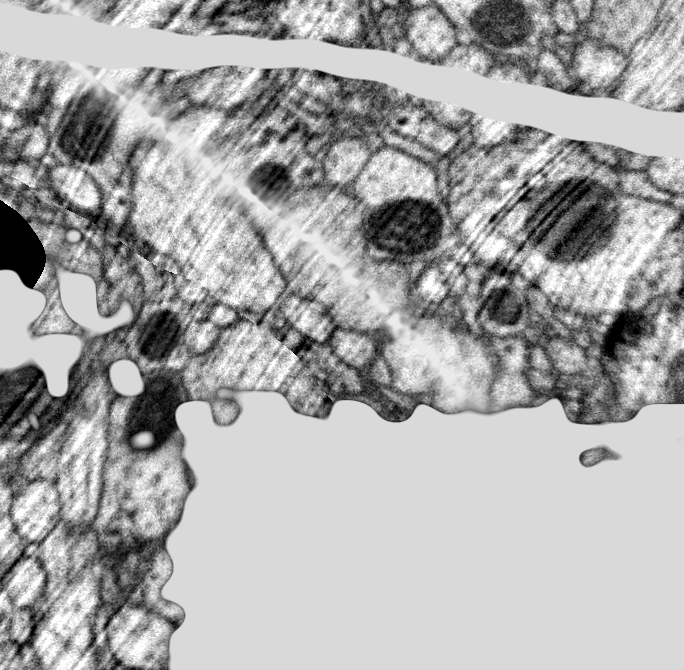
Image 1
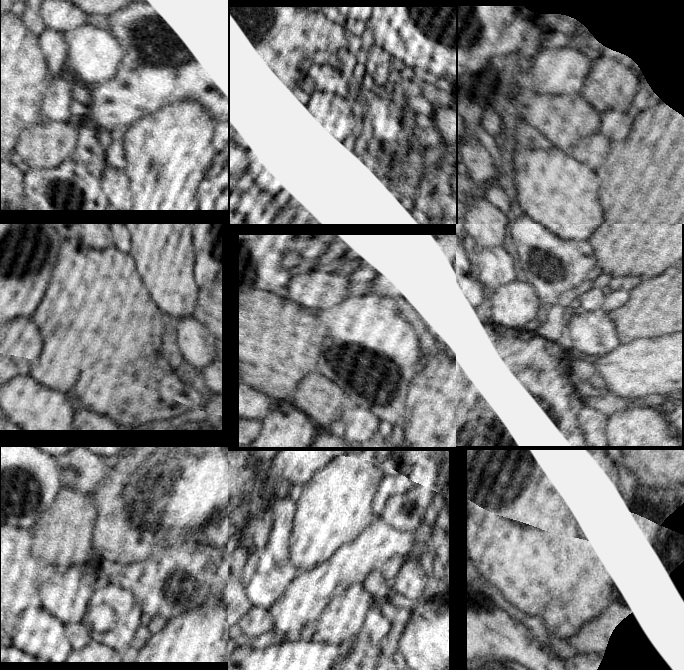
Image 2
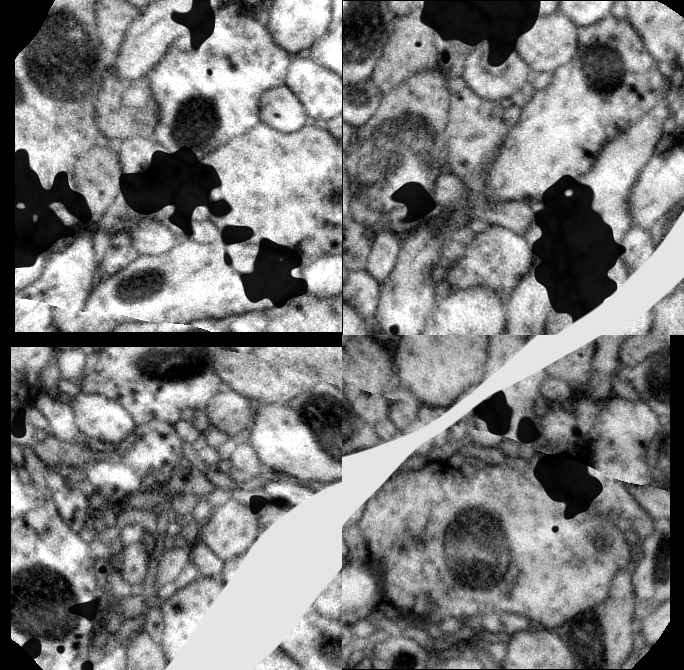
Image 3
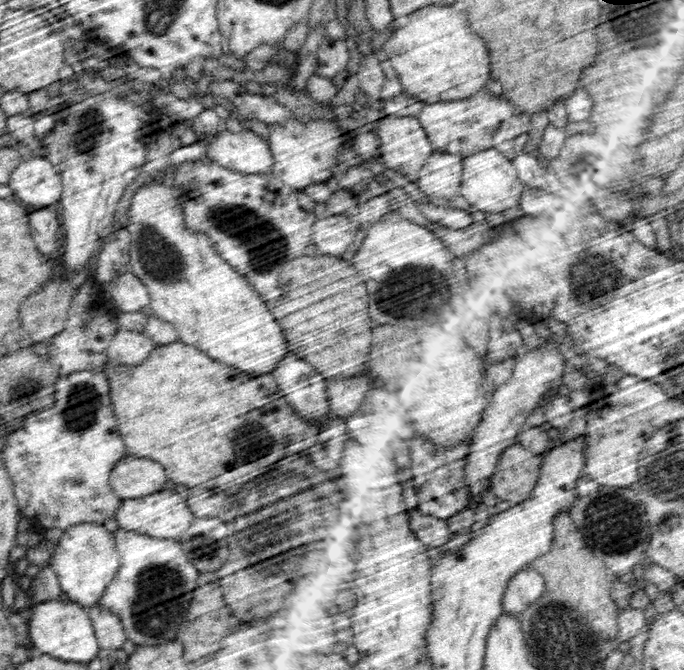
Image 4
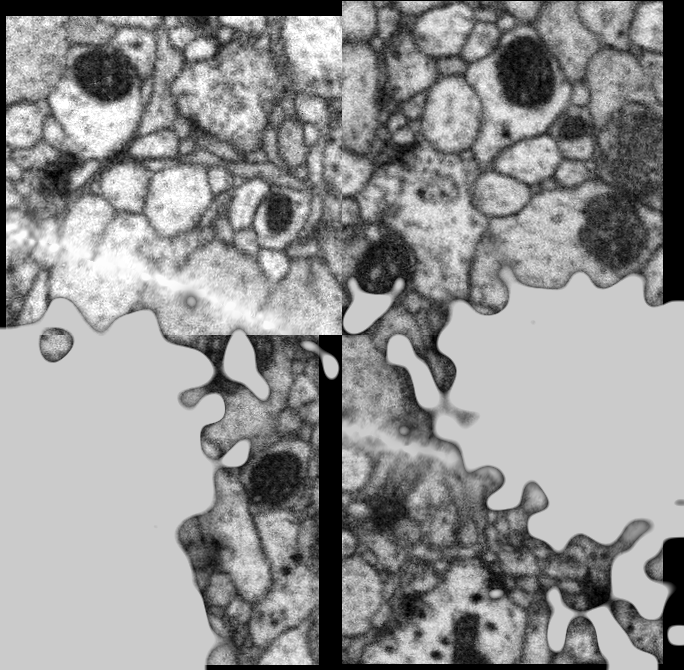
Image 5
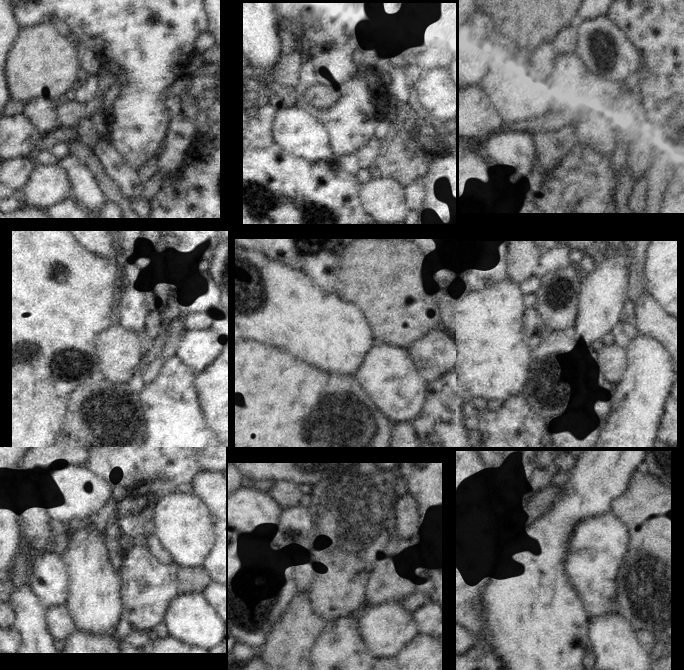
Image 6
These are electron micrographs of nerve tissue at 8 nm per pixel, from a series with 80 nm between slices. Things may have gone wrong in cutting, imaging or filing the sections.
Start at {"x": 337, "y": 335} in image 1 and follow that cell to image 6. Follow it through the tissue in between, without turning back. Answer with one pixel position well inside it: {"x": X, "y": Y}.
{"x": 436, "y": 354}

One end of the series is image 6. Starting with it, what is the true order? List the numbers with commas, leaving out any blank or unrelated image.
6, 5, 4, 3, 2, 1

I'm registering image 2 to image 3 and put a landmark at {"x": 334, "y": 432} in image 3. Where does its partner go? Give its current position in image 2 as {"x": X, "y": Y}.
{"x": 370, "y": 367}

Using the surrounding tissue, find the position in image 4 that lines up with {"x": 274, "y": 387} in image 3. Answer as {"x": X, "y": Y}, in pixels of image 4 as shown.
{"x": 346, "y": 282}

